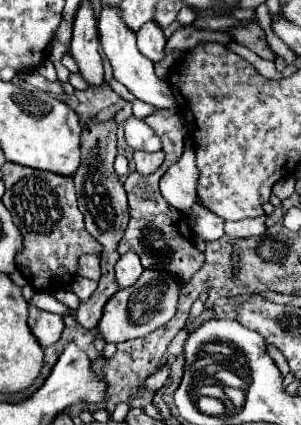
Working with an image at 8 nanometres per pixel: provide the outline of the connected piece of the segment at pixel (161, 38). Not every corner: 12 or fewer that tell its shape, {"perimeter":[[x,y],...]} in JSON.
{"perimeter":[[155,20],[137,32],[137,46],[153,62],[163,58],[165,38]]}

